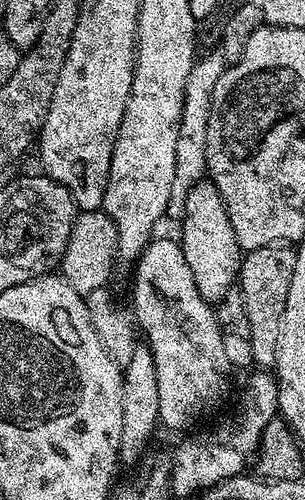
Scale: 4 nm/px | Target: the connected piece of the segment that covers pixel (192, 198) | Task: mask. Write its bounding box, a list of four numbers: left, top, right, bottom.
[181,178,241,305]

